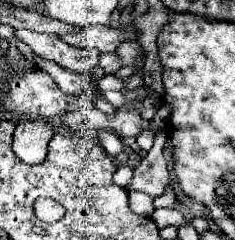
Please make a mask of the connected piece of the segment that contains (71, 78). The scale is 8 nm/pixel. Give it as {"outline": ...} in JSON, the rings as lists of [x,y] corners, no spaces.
{"outline":[[[42,57],[36,59],[36,67],[50,73],[50,77],[54,77],[54,81],[58,81],[58,87],[62,87],[62,91],[66,91],[70,95],[80,95],[84,91],[86,79],[90,77],[90,73],[85,75],[74,73],[74,71],[68,71],[68,69],[60,67],[58,63],[42,59]]]}

